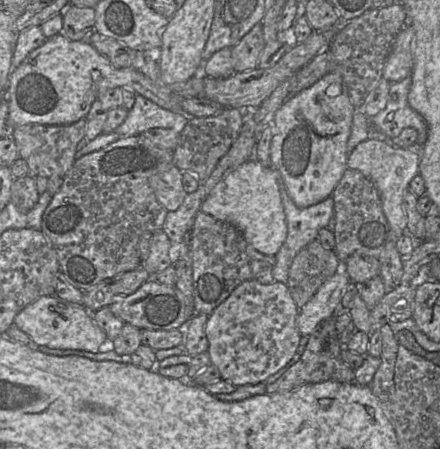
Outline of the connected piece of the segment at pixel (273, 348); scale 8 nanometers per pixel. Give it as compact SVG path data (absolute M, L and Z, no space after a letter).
M255 279L244 281L207 316L205 334L211 364L218 368L222 379L235 386L264 382L282 369L298 349L302 337L296 325L298 313L299 309L286 284L274 281L263 285Z

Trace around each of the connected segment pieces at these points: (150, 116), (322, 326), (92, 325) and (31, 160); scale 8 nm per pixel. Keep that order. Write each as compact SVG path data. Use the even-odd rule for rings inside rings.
M136 94L133 107L128 111L125 121L115 129L120 138L138 136L153 128L172 129L181 134L188 118L164 109L151 100Z
M336 315L321 321L310 334L306 348L300 359L283 373L275 382L266 386L267 393L293 390L302 385L324 381L337 381L341 383L355 383L355 374L341 358L341 351L345 348L338 339L336 330Z
M56 295L42 296L27 305L17 313L13 323L37 345L52 349L75 349L96 353L108 340L105 332L94 321L92 313L84 305L67 302Z
M86 119L70 125L26 124L13 129L12 138L21 157L29 168L32 177L60 176L64 177L76 161L77 145L85 137Z

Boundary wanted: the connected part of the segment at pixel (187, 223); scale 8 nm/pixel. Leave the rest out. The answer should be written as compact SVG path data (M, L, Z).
M200 184L194 193L187 193L177 210L168 211L162 228L170 240L172 265L178 260L183 241L189 237L190 243L190 232L196 215L207 196L204 186Z

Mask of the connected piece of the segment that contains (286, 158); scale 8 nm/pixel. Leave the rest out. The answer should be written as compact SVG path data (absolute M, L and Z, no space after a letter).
M338 72L325 74L311 87L286 100L276 112L270 161L297 207L316 205L332 195L347 168L347 142L355 112Z

